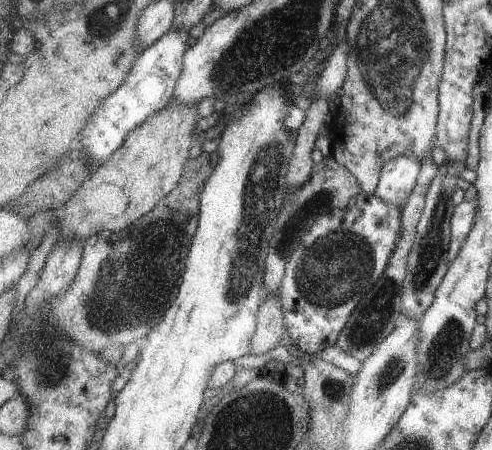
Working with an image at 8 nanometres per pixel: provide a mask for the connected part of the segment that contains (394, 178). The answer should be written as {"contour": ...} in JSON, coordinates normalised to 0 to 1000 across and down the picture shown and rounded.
{"contour":[[[839,338],[785,360],[762,433],[821,460],[846,418],[858,367],[856,351]]]}

